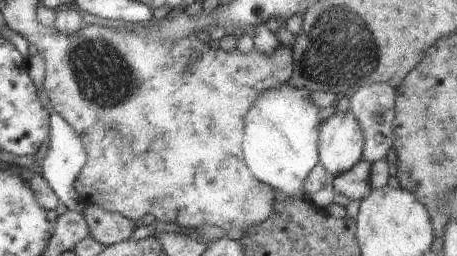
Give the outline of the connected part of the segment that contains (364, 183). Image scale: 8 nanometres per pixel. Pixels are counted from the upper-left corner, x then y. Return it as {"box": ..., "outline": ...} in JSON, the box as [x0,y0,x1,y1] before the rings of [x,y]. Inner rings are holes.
{"box":[329,160,371,201],"outline":[[[361,160],[347,172],[337,174],[335,178],[329,180],[335,193],[342,194],[350,201],[361,201],[368,196],[371,189],[371,168],[369,162]]]}

